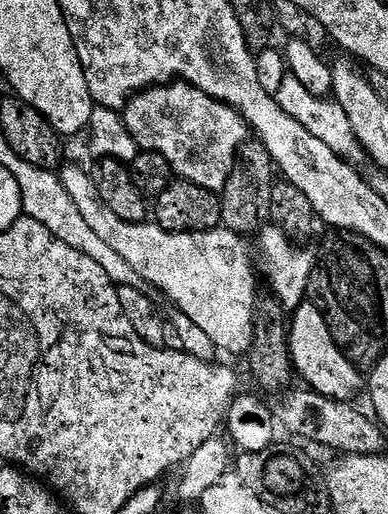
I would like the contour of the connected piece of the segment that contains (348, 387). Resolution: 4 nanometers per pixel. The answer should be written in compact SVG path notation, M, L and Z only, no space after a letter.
M303 302L292 313L293 325L288 325L288 346L290 358L296 375L306 380L304 382L314 392L327 399L337 401L352 401L357 391L362 391L363 376L358 368L339 350L339 346L331 338L327 322L323 314L312 302Z

